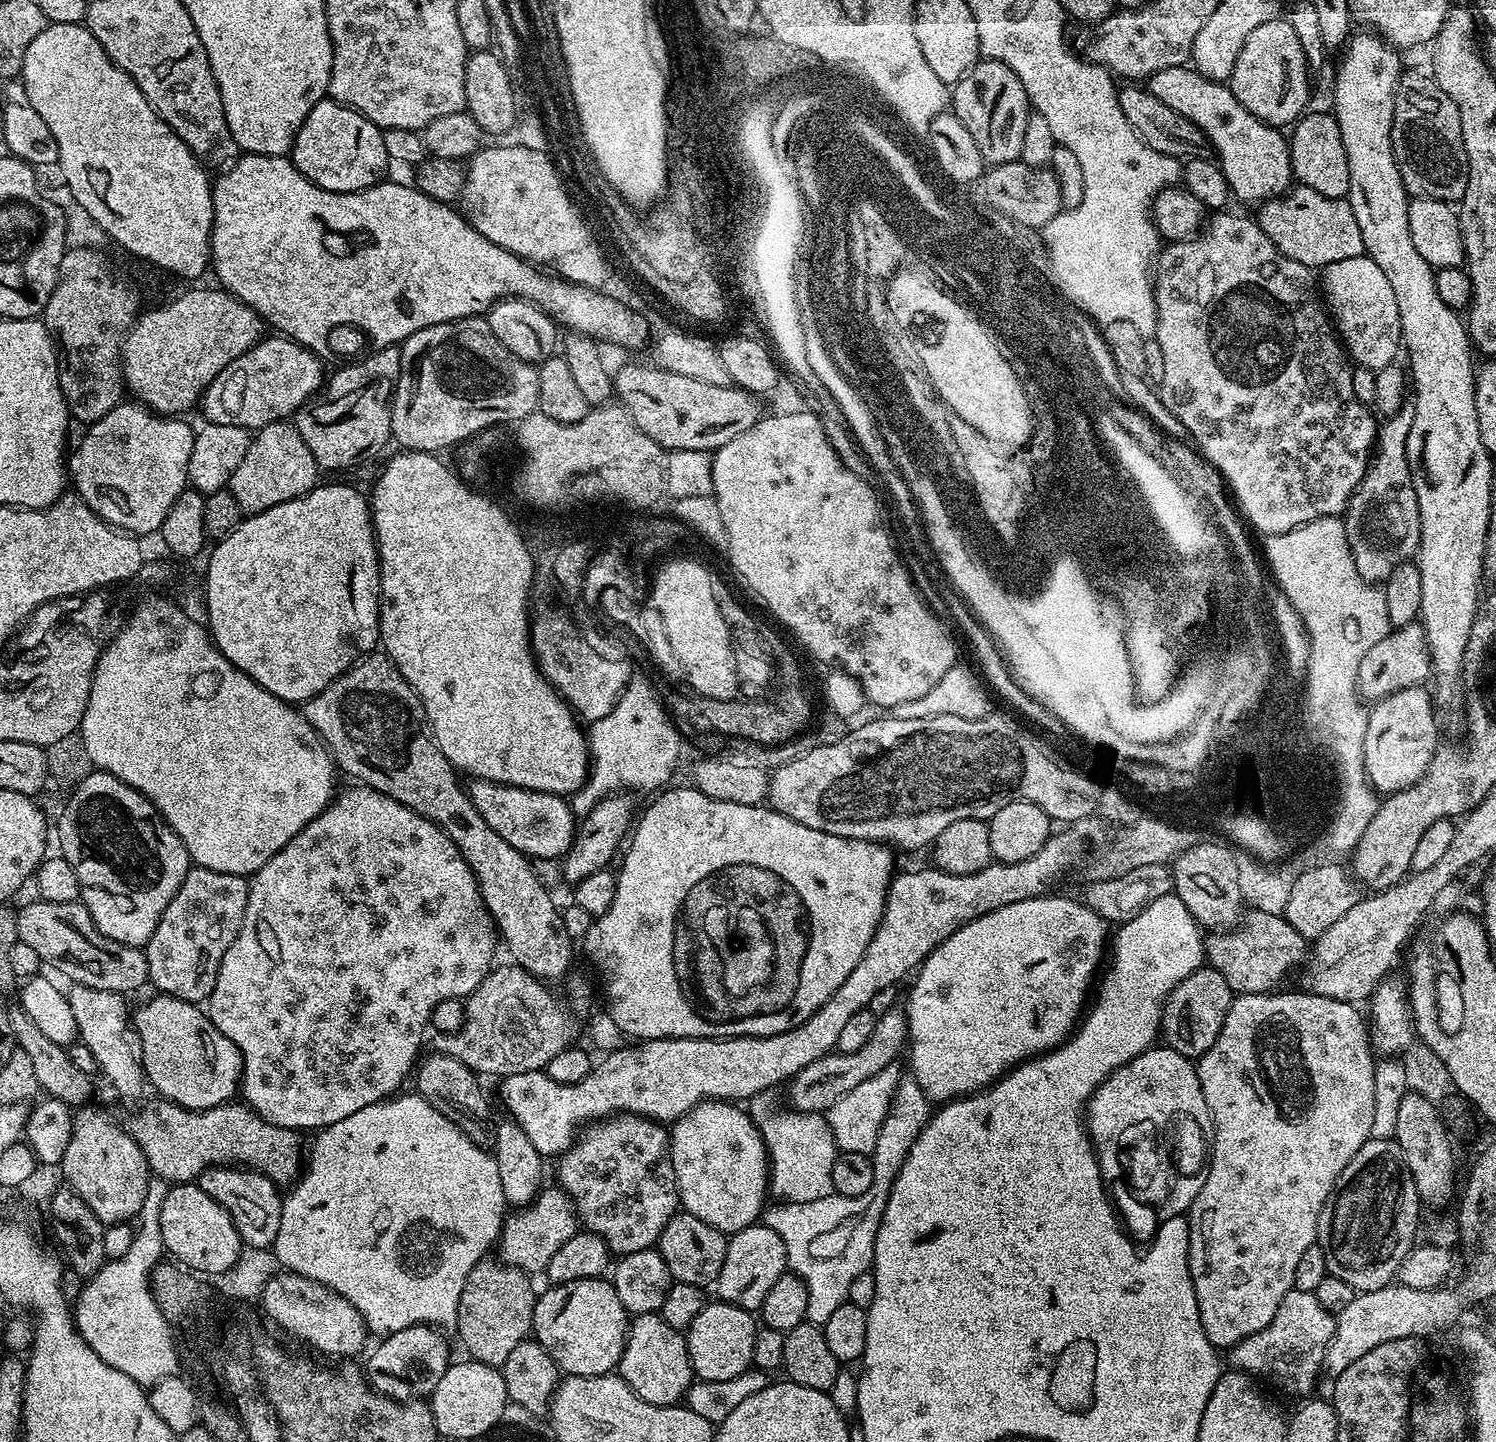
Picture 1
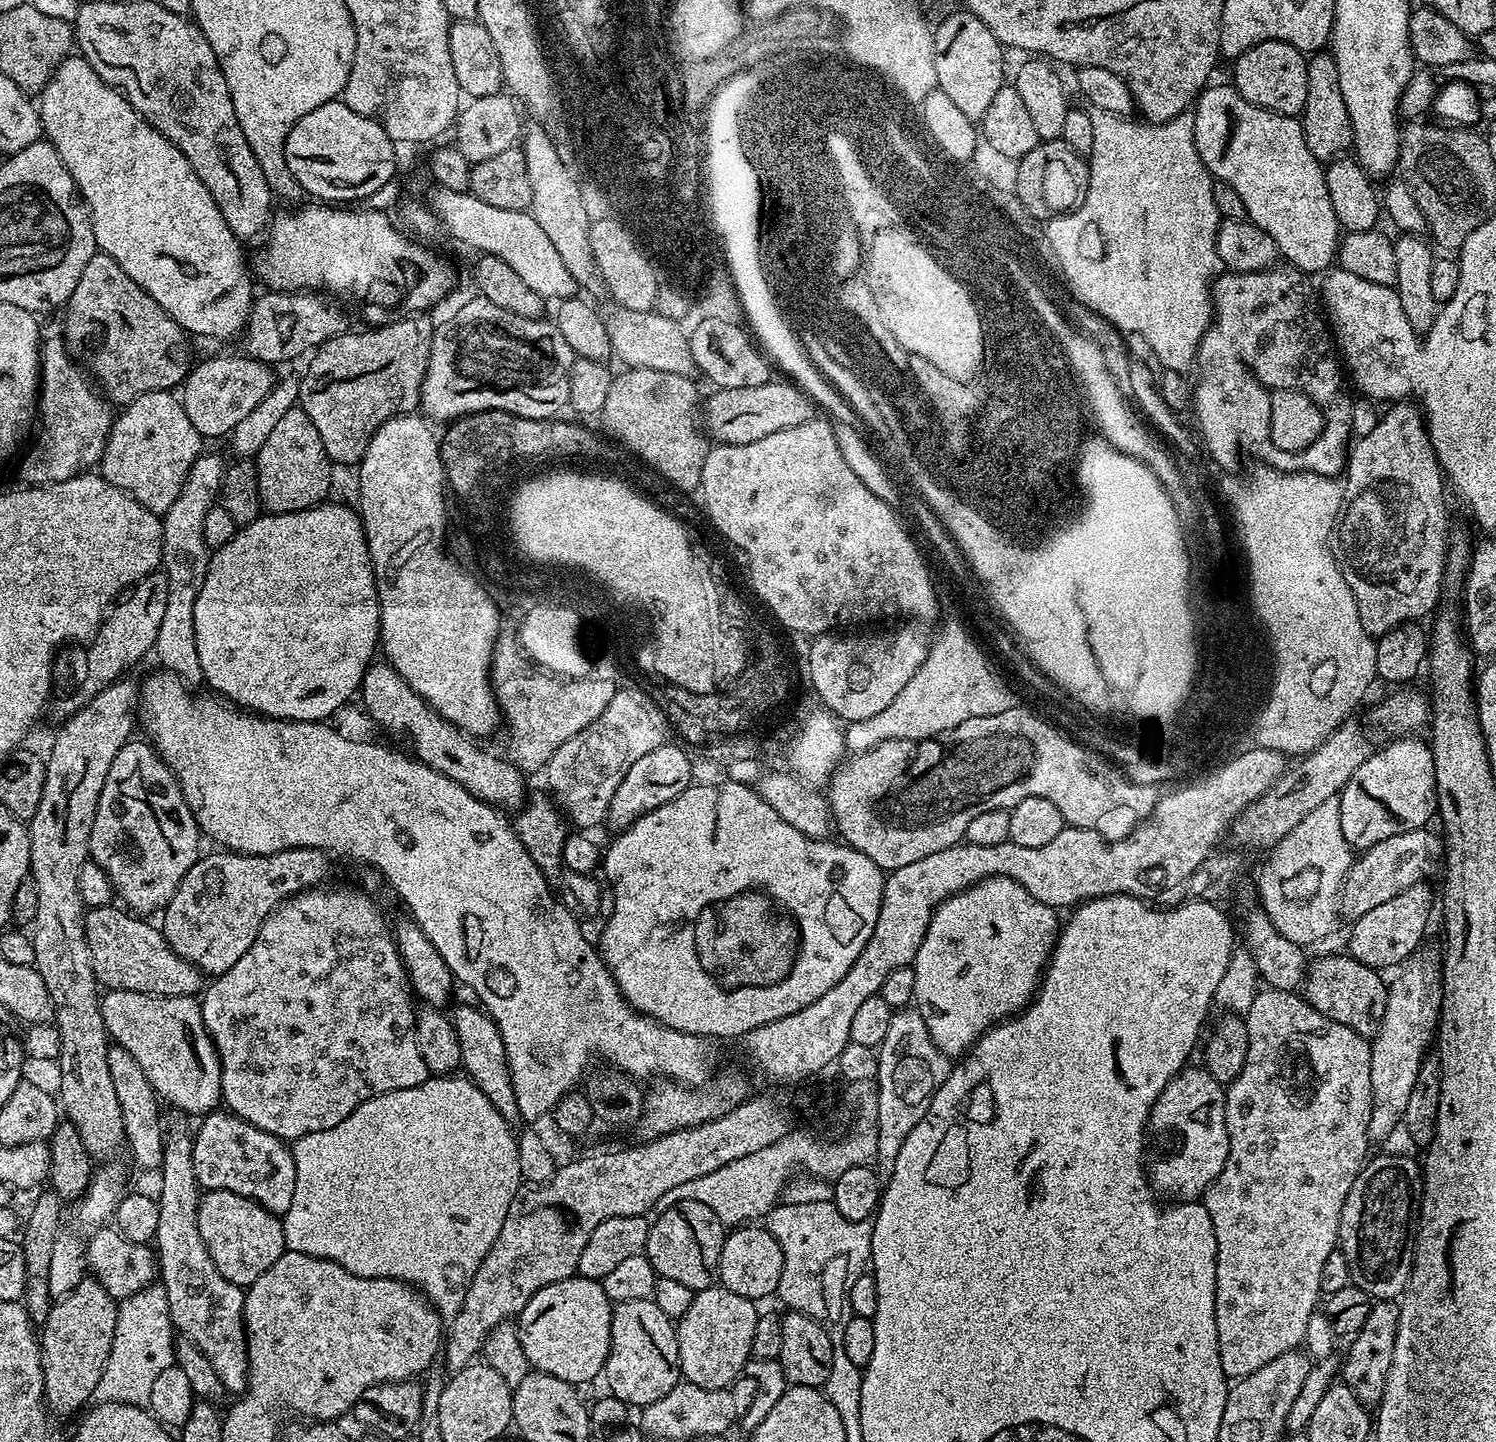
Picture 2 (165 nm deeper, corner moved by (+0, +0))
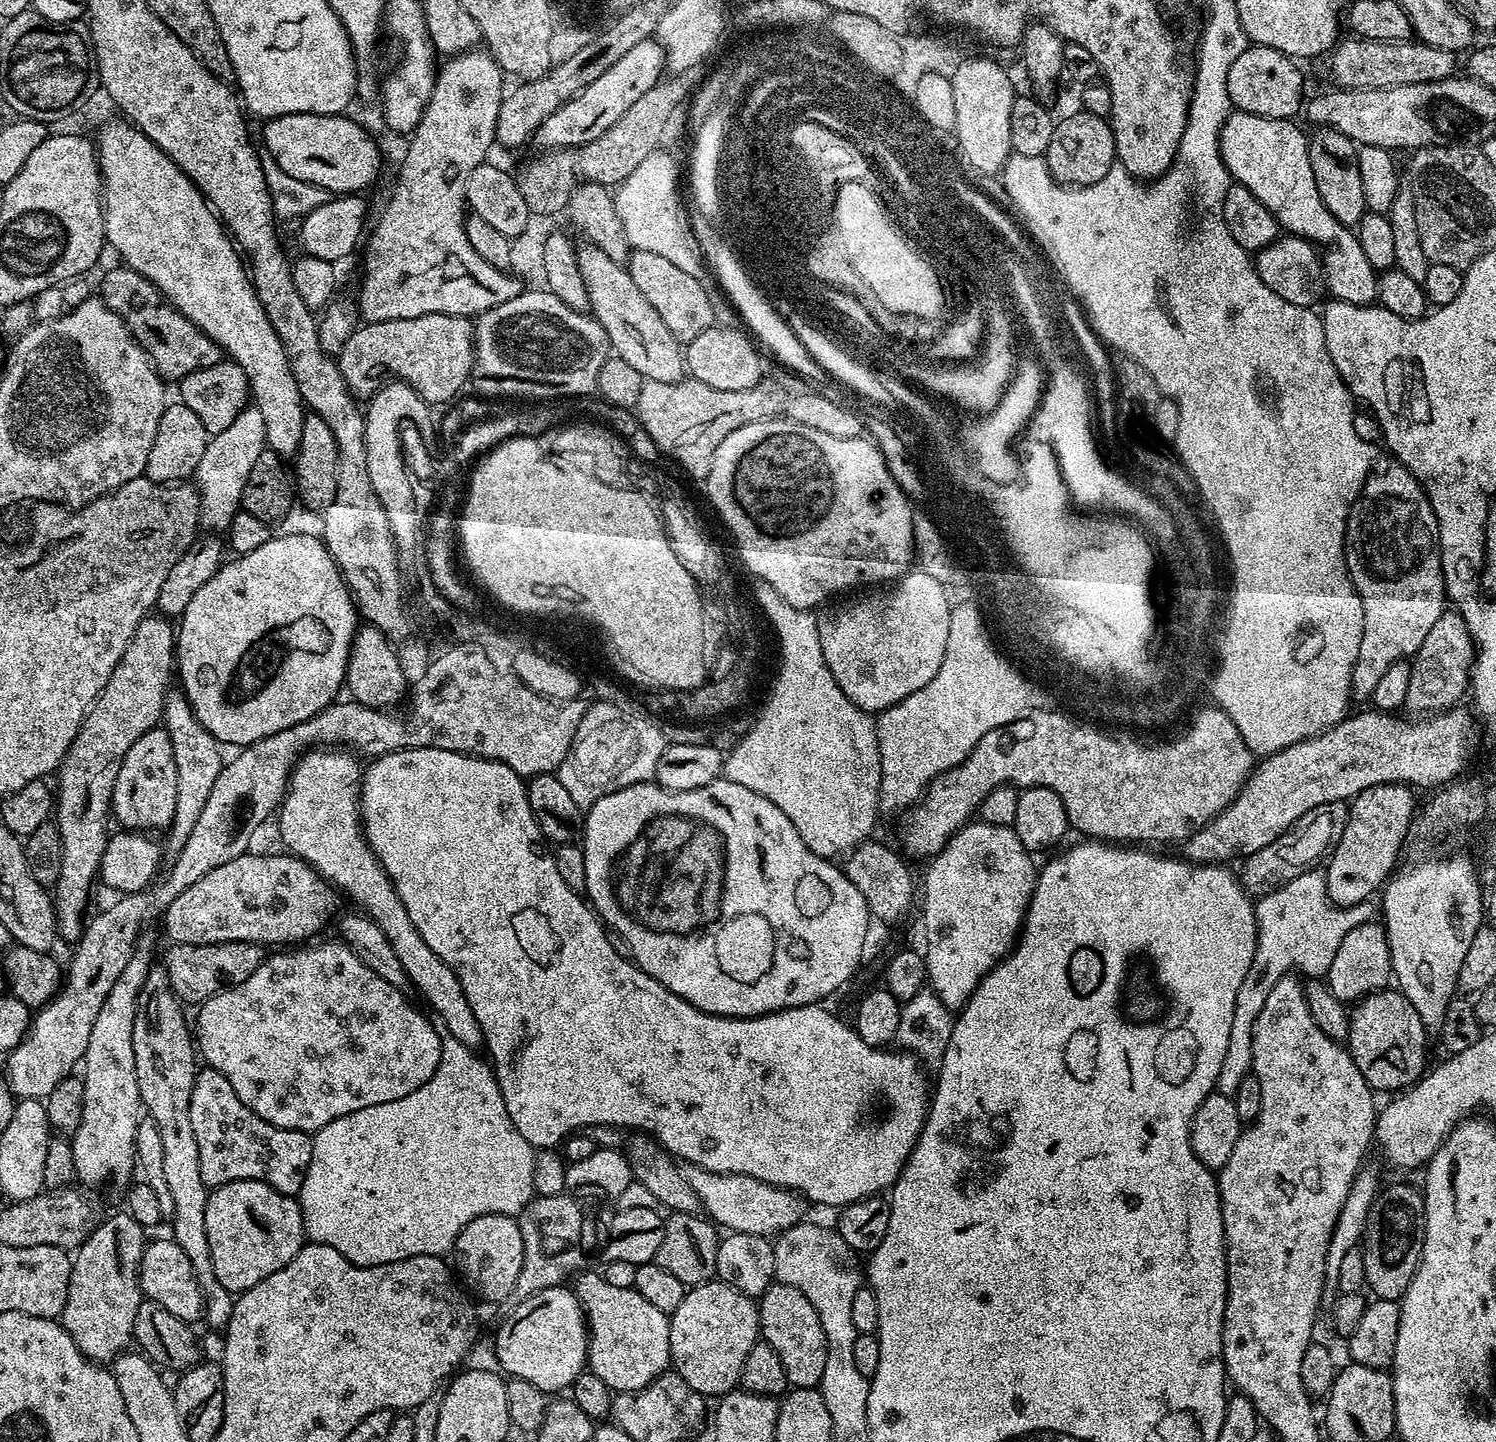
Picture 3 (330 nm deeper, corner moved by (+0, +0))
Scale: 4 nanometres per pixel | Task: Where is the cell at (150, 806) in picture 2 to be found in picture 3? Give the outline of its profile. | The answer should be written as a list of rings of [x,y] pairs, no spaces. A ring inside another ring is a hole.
[[[162,726],[151,728],[122,758],[122,770],[114,782],[114,794],[110,805],[111,815],[124,830],[167,829],[174,818],[174,802],[178,794],[178,774],[174,766],[174,750],[170,734]]]

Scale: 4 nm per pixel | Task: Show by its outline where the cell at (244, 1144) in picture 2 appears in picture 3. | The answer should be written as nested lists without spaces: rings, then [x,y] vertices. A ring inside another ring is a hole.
[[[204,1066],[197,1071],[194,1090],[190,1094],[190,1123],[194,1125],[194,1138],[198,1141],[198,1166],[202,1170],[202,1182],[209,1190],[216,1188],[219,1184],[229,1184],[230,1182],[238,1182],[239,1180],[266,1182],[271,1188],[287,1196],[296,1196],[302,1190],[302,1182],[306,1178],[306,1170],[310,1170],[312,1136],[309,1133],[299,1132],[298,1130],[279,1128],[262,1118],[258,1118],[258,1114],[254,1114],[254,1110],[250,1110],[250,1106],[246,1106],[242,1102],[242,1098],[238,1098],[238,1094],[234,1094],[234,1086],[230,1086],[230,1082],[226,1082],[226,1078],[222,1078],[222,1074],[218,1074],[218,1070]]]

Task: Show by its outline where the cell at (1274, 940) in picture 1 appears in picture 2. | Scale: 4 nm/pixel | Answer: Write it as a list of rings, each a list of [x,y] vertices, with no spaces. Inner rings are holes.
[[[1320,956],[1307,965],[1302,995],[1308,1005],[1318,1010],[1326,1018],[1354,1030],[1359,1036],[1371,1037],[1374,1032],[1374,1014],[1385,999],[1386,980],[1375,968],[1355,960],[1353,956]]]

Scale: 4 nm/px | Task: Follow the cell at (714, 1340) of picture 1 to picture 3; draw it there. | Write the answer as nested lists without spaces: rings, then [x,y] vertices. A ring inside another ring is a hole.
[[[713,1278],[707,1284],[698,1284],[685,1291],[678,1310],[670,1314],[668,1325],[670,1326],[671,1367],[683,1378],[686,1386],[694,1389],[699,1396],[719,1398],[733,1391],[740,1384],[746,1354],[750,1354],[750,1350],[757,1344],[760,1336],[760,1310],[753,1297],[743,1296],[738,1290]]]

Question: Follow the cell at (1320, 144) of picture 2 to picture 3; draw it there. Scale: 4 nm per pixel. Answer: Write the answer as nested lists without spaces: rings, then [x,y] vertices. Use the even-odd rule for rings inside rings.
[[[1320,128],[1317,131],[1317,136],[1314,135],[1308,141],[1308,149],[1310,150],[1310,170],[1314,170],[1314,182],[1318,182],[1318,194],[1322,198],[1322,202],[1326,202],[1326,210],[1330,210],[1330,214],[1334,214],[1334,218],[1338,218],[1338,222],[1355,226],[1360,223],[1364,217],[1365,212],[1369,211],[1368,203],[1366,202],[1366,190],[1362,190],[1362,174],[1360,173],[1360,148],[1353,140],[1346,138],[1346,134],[1342,134],[1333,128]]]

